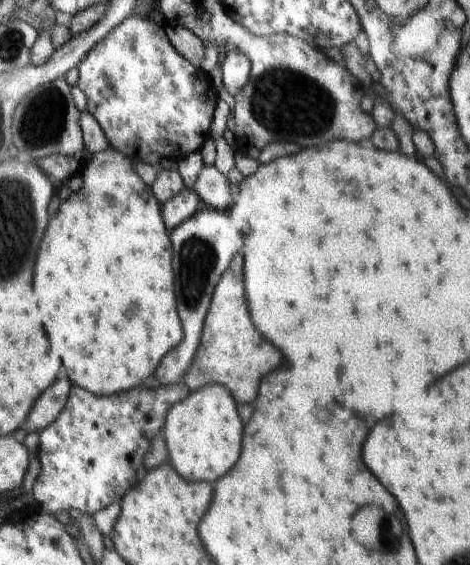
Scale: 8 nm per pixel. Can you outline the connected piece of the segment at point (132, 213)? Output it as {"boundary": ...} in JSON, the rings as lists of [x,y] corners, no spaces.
{"boundary":[[[111,145],[94,154],[81,169],[85,181],[81,191],[73,193],[59,207],[59,213],[49,219],[35,261],[33,289],[39,297],[49,345],[61,353],[71,383],[95,395],[108,396],[140,387],[184,333],[173,295],[170,232],[163,223],[155,194],[137,175],[133,160]]]}

